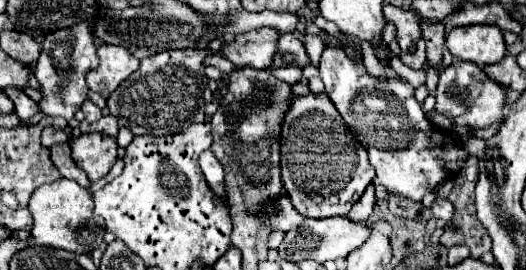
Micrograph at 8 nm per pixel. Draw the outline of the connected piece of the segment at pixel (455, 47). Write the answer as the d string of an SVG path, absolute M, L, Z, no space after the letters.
M485 24L449 30L445 46L455 58L475 62L479 68L495 64L507 54L503 32L497 26Z

